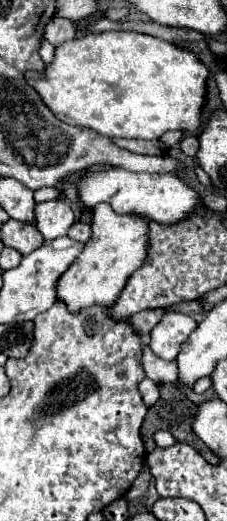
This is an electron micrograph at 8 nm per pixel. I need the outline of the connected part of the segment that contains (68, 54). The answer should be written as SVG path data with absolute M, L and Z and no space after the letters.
M112 30L112 32L90 32L82 38L76 38L76 40L70 40L66 44L62 44L62 48L56 50L56 58L52 64L46 66L44 72L26 72L26 82L32 84L36 88L36 92L40 92L44 104L56 114L56 116L62 116L66 122L70 124L80 124L80 126L86 126L86 128L92 128L108 138L144 138L144 140L152 140L152 138L160 138L164 132L168 130L188 130L188 132L194 132L194 130L200 130L202 128L202 108L206 104L206 80L208 80L208 68L198 60L198 56L190 50L190 48L182 48L178 44L172 44L172 42L166 42L166 40L160 40L156 36L150 36L150 34L142 34L142 32L126 32L126 30Z

